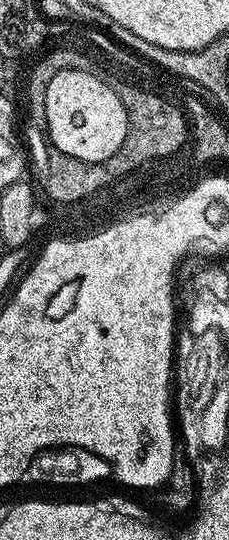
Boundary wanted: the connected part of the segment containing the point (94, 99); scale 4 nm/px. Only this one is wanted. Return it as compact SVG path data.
M66 70L51 77L46 86L46 117L47 139L54 148L67 153L70 157L78 158L83 163L103 162L112 157L123 145L127 137L129 122L127 121L127 109L123 109L123 103L119 97L112 94L103 83L94 78L91 73Z

